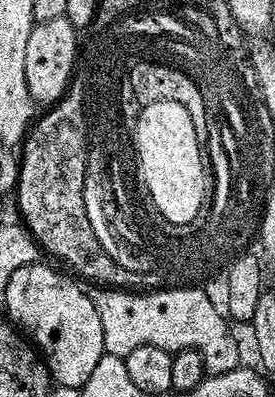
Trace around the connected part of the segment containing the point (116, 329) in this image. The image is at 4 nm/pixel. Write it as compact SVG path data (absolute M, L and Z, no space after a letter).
M93 287L88 294L99 311L99 323L103 323L106 343L126 341L129 349L150 345L172 354L181 349L197 349L199 355L203 355L205 372L209 375L226 373L242 364L241 349L225 323L218 302L202 290L160 288L156 291L126 291L121 287Z

